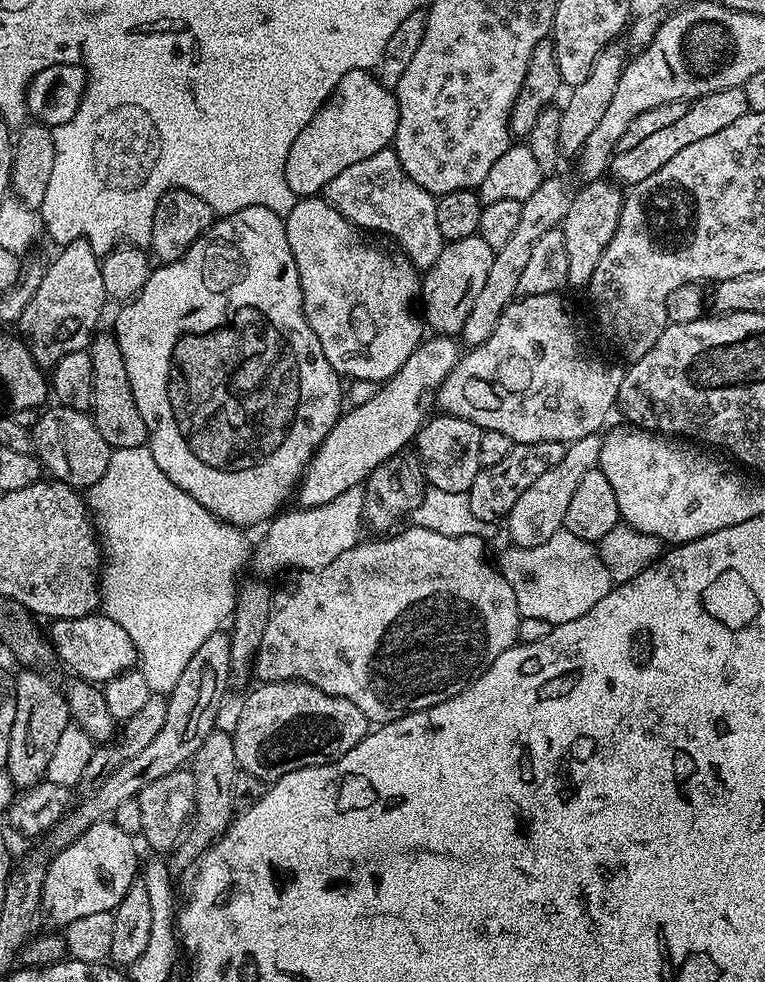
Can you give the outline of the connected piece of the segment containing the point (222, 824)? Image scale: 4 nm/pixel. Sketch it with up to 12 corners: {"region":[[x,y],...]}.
{"region":[[213,730],[190,762],[196,810],[178,845],[195,861],[237,811],[231,731]]}

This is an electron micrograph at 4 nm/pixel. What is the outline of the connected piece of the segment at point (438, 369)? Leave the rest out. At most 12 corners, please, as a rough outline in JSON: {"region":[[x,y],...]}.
{"region":[[421,339],[402,370],[336,420],[304,469],[301,508],[360,488],[401,455],[460,360]]}

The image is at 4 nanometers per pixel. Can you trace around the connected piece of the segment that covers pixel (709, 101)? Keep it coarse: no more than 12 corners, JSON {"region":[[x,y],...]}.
{"region":[[743,88],[689,103],[678,122],[610,160],[631,186],[749,110]]}

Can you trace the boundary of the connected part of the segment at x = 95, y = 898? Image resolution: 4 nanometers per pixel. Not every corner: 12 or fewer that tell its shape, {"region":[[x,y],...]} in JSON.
{"region":[[107,819],[47,861],[43,915],[115,912],[138,878],[132,834]]}

